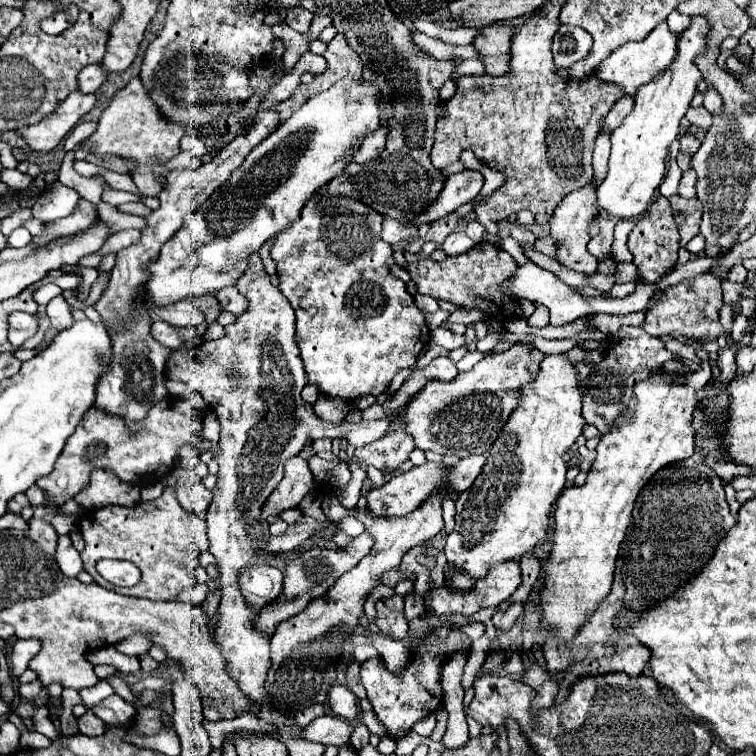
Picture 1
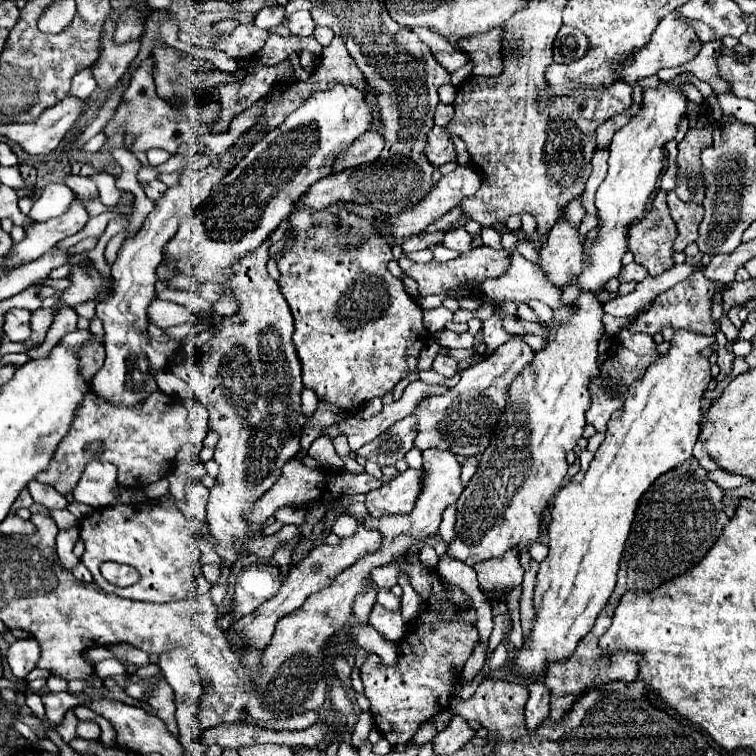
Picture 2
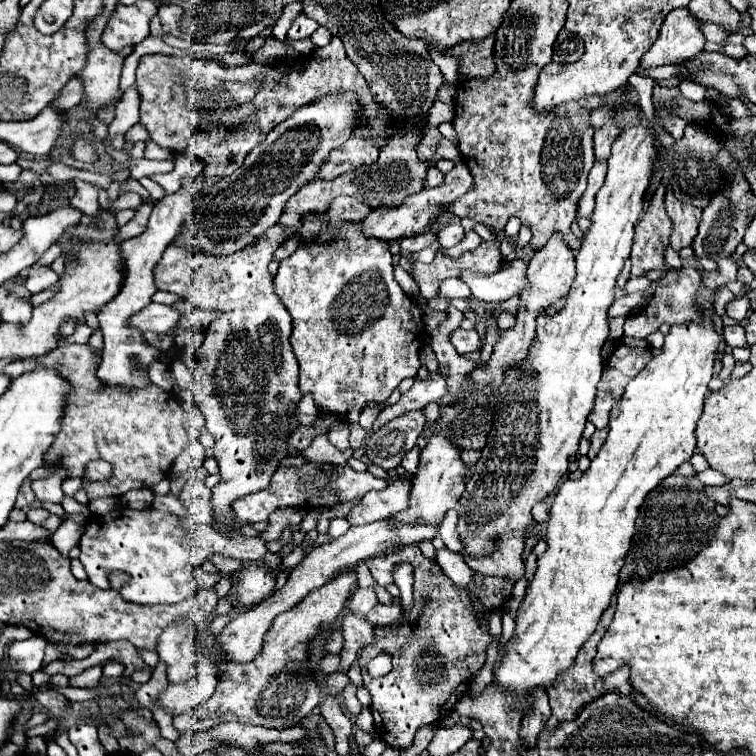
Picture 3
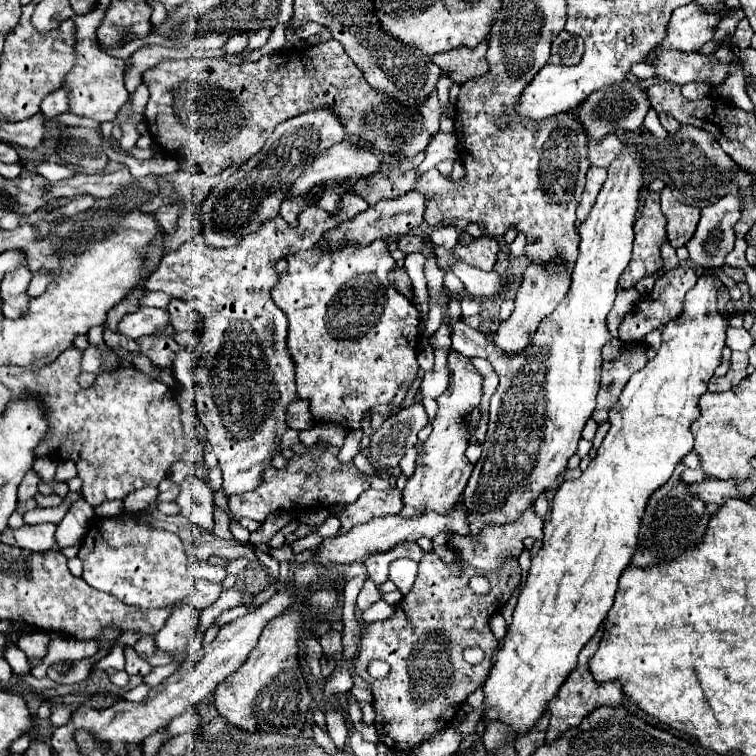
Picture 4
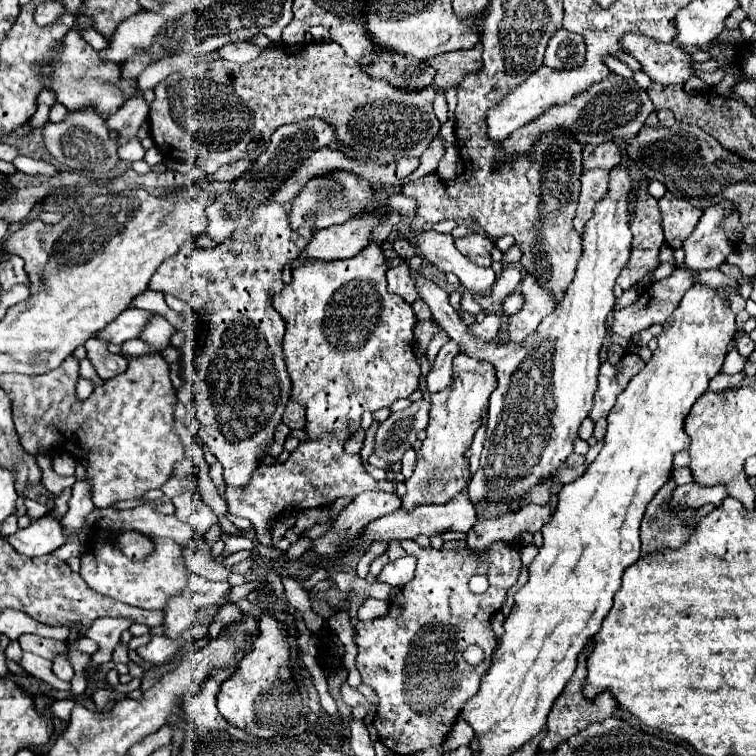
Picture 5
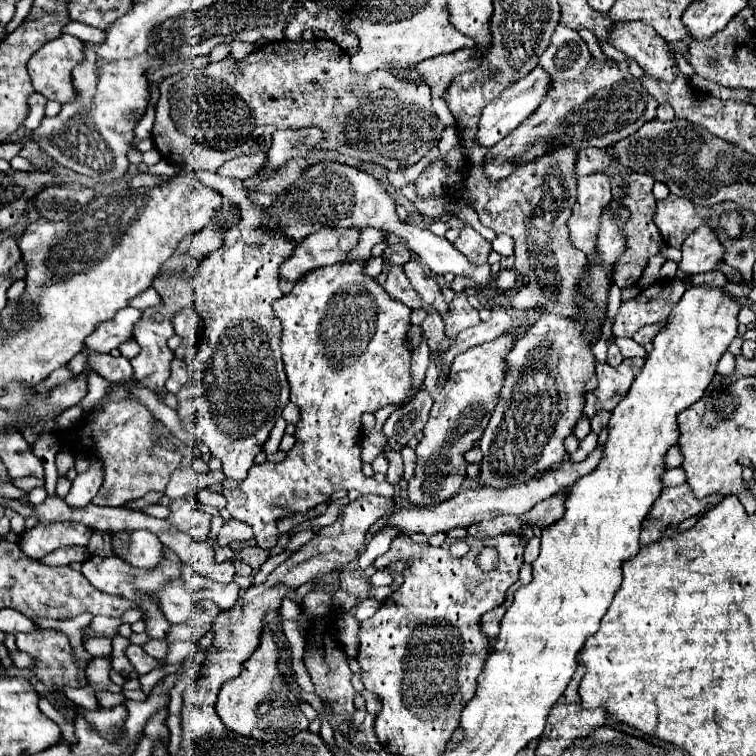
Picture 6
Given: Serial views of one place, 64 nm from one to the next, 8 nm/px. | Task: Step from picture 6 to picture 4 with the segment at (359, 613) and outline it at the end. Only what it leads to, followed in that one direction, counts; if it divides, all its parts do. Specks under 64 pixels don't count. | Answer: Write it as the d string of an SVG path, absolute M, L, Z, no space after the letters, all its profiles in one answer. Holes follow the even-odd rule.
M378 600L376 604L372 604L368 610L364 610L362 612L362 620L364 622L368 622L368 624L372 624L372 622L378 622L378 620L388 620L388 618L392 618L394 616L394 606L390 606L388 602L384 602L384 600Z

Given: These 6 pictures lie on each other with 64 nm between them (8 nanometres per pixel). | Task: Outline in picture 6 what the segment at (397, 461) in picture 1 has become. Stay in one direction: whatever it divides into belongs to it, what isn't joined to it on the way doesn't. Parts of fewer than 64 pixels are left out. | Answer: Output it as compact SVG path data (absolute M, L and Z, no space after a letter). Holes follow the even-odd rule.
M418 392L410 402L406 402L402 408L390 414L390 418L382 428L386 436L384 454L388 454L390 450L400 452L404 446L408 446L408 442L416 436L416 432L420 432L428 422L432 402L434 400L428 392Z

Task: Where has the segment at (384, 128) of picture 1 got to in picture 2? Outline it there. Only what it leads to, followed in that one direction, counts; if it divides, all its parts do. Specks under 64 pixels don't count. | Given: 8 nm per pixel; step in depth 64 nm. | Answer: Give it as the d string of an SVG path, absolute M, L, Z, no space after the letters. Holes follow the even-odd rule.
M370 130L368 134L362 134L340 158L336 158L336 164L334 164L336 172L370 164L380 156L382 150L384 150L384 136L376 130Z

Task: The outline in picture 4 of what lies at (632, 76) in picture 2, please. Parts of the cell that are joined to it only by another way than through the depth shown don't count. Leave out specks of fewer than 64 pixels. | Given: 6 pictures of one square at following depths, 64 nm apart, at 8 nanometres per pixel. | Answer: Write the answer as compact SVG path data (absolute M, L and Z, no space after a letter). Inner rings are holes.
M694 2L688 6L680 6L672 12L672 18L666 30L666 38L658 44L658 48L698 52L702 44L712 40L712 30L718 22L720 18L716 14L704 12Z

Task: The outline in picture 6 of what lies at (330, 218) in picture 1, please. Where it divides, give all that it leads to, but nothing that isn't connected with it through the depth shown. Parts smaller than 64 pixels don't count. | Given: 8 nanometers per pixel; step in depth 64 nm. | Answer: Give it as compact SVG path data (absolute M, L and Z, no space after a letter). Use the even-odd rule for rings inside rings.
M338 262L338 264L332 264L332 266L322 266L322 268L316 268L316 270L310 270L306 272L304 276L300 276L292 288L290 294L282 296L280 300L276 300L272 304L276 316L282 320L282 360L284 360L284 368L286 368L286 376L288 376L288 382L290 382L290 402L294 402L296 406L300 406L300 414L302 414L302 420L298 422L296 426L296 444L290 452L286 452L286 458L284 462L280 464L272 464L272 462L264 462L264 464L256 464L252 466L252 470L248 472L248 478L244 482L228 482L228 478L222 482L224 490L222 494L226 496L228 500L228 506L226 510L232 514L232 518L238 518L238 520L244 520L246 524L252 526L254 530L254 538L256 538L256 544L260 548L266 548L270 550L276 540L278 540L278 530L276 530L276 522L288 514L296 514L296 512L308 512L312 508L316 508L318 504L326 502L332 498L334 492L338 490L360 490L362 494L370 492L372 490L372 478L366 478L362 474L362 460L360 460L360 444L358 444L358 436L360 436L360 416L364 412L376 412L378 408L382 406L388 406L388 404L400 404L400 402L406 402L408 400L408 394L412 392L412 370L410 370L410 364L412 364L412 354L406 346L408 342L408 328L410 328L410 308L404 306L402 302L398 300L392 300L384 288L378 284L376 278L368 276L366 274L366 262Z

